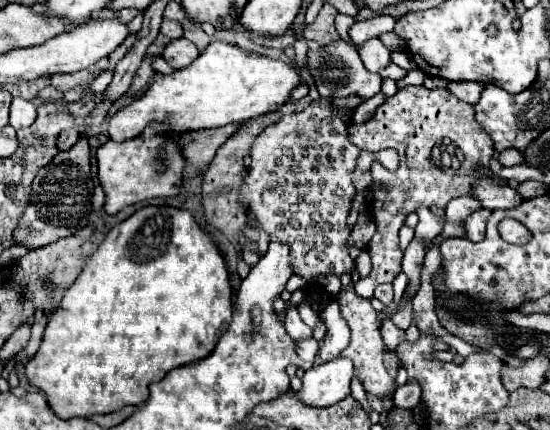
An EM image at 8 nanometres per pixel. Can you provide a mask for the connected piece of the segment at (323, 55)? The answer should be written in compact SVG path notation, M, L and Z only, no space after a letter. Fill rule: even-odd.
M334 41L330 45L324 45L320 49L310 49L308 57L306 57L306 67L310 69L310 75L314 79L314 85L320 93L320 97L324 99L332 99L332 97L348 97L348 95L358 95L362 99L370 99L380 91L380 83L382 77L378 73L370 73L364 65L362 59L356 51L354 45L346 43L346 41ZM340 69L340 73L344 75L342 83L334 81L334 71Z

